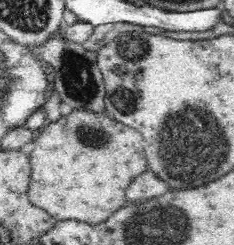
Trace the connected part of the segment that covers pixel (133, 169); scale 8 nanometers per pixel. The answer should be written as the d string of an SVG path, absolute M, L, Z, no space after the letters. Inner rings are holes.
M90 106L74 108L69 114L62 115L58 122L41 128L37 132L37 137L32 140L29 148L32 180L28 191L31 203L46 210L58 221L78 221L90 226L102 225L126 204L126 190L132 180L149 170L143 144L141 132L110 118L105 110L94 110Z

